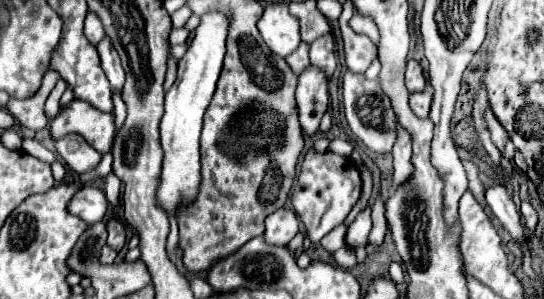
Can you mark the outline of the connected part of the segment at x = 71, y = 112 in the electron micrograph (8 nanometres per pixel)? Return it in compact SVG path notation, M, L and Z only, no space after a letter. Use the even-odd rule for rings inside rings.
M72 100L72 104L64 108L50 124L52 138L62 138L70 132L84 136L92 148L106 154L112 148L114 116L98 112L84 100Z

